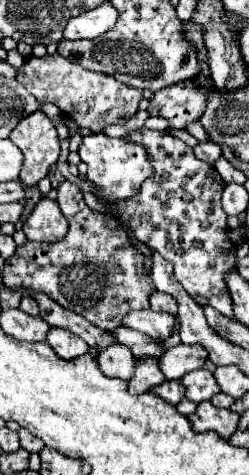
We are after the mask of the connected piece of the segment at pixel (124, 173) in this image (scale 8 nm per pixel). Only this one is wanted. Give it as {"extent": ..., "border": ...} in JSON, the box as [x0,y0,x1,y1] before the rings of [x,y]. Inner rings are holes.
{"extent":[79,132,153,202],"border":[[[103,132],[89,134],[83,138],[83,144],[79,146],[79,158],[89,168],[87,180],[93,184],[93,192],[105,202],[117,202],[137,196],[141,184],[149,176],[153,176],[153,168],[149,168],[147,152],[143,146],[129,144],[123,138],[109,138]]]}

